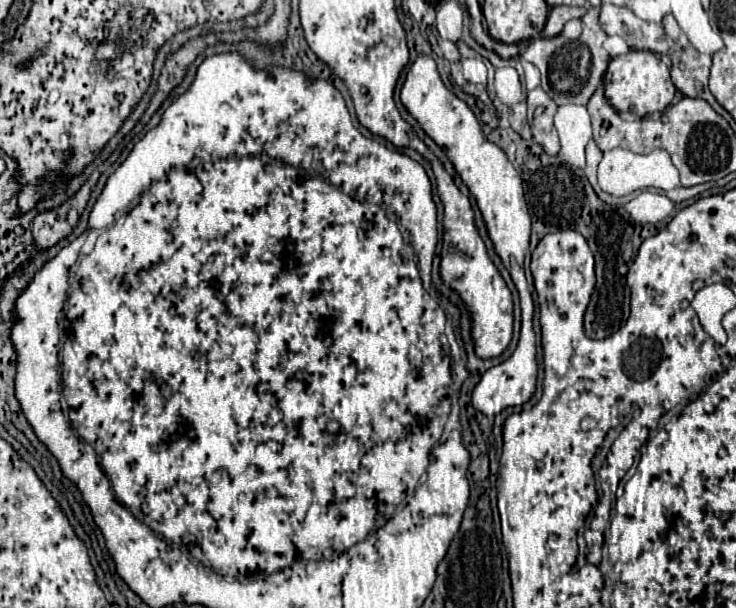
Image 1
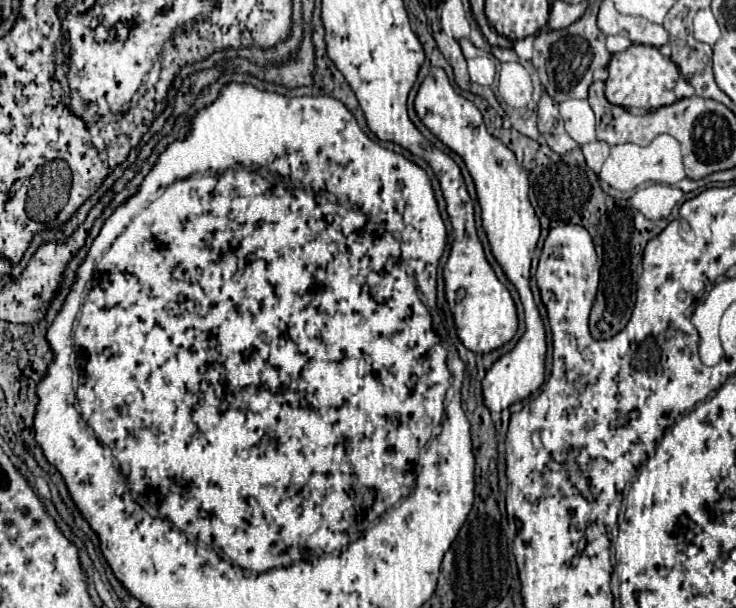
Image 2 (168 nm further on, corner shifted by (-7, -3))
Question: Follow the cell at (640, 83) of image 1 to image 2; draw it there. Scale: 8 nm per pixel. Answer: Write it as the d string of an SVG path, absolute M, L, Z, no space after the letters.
M630 45L622 53L614 53L608 63L608 79L606 79L606 99L620 107L644 107L654 111L658 107L670 105L676 101L674 85L680 77L678 67L672 63L670 57L664 57L652 45Z

